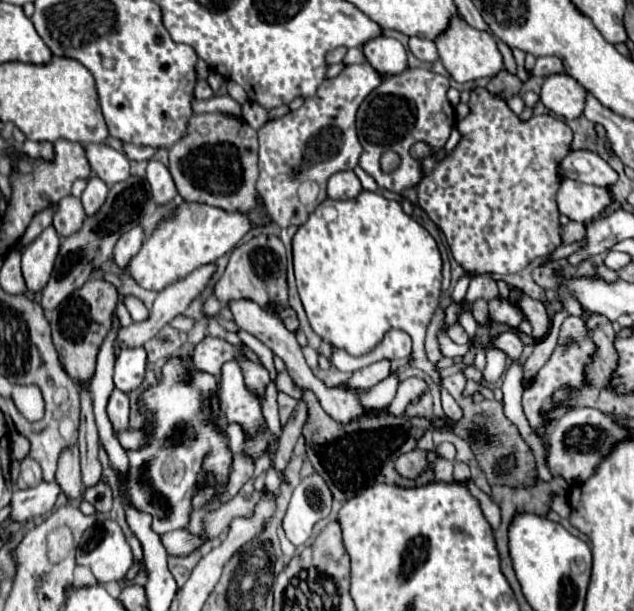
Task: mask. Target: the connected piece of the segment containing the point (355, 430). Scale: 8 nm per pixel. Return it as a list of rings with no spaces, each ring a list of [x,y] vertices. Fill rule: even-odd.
[[[302,389],[302,399],[308,403],[308,421],[304,427],[308,459],[314,471],[326,481],[334,499],[338,501],[346,501],[354,497],[358,489],[364,489],[374,483],[412,487],[414,485],[412,481],[402,479],[394,471],[396,457],[416,449],[420,437],[434,427],[446,427],[448,431],[452,431],[452,425],[448,425],[448,417],[438,417],[438,419],[408,417],[408,415],[396,417],[382,411],[356,417],[346,425],[330,419],[330,415],[326,415],[326,411],[320,407],[312,391]]]

